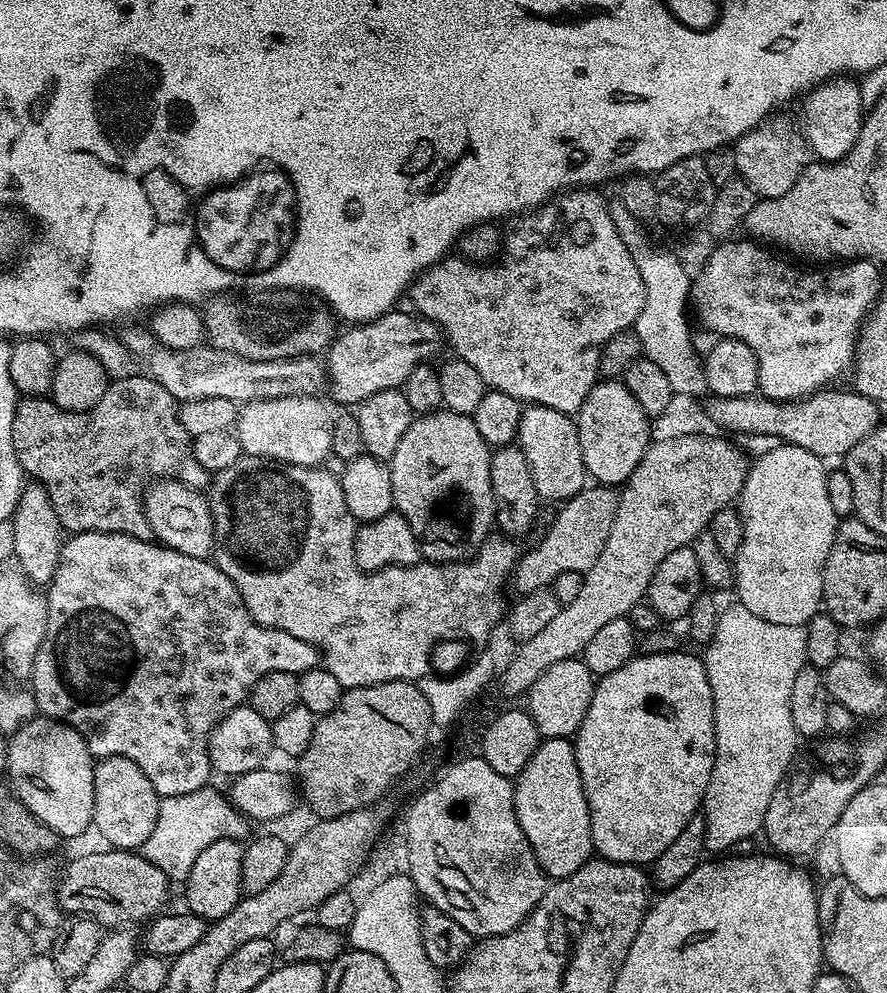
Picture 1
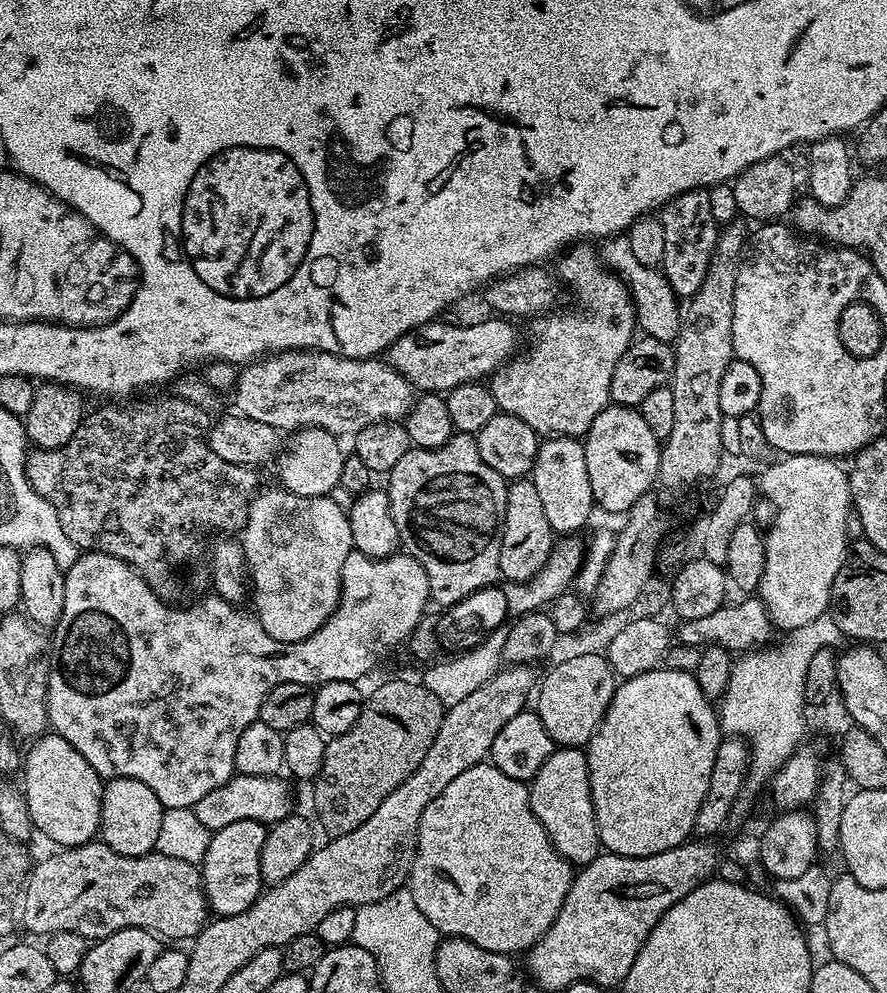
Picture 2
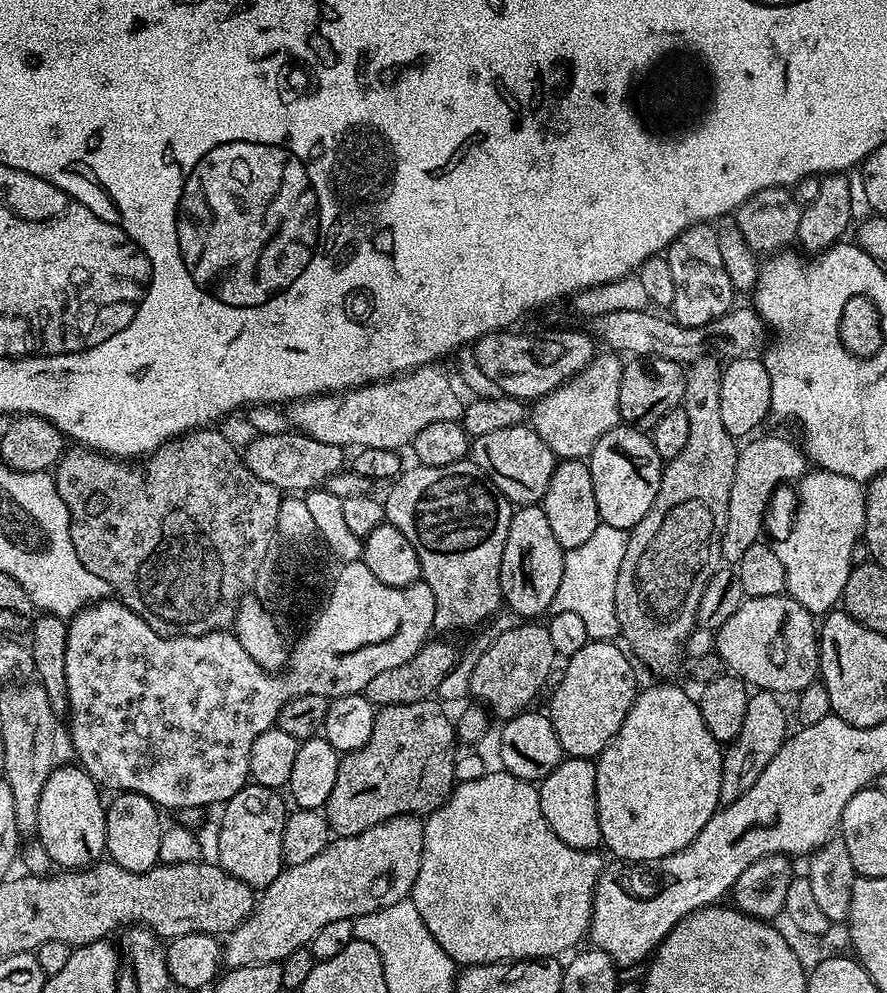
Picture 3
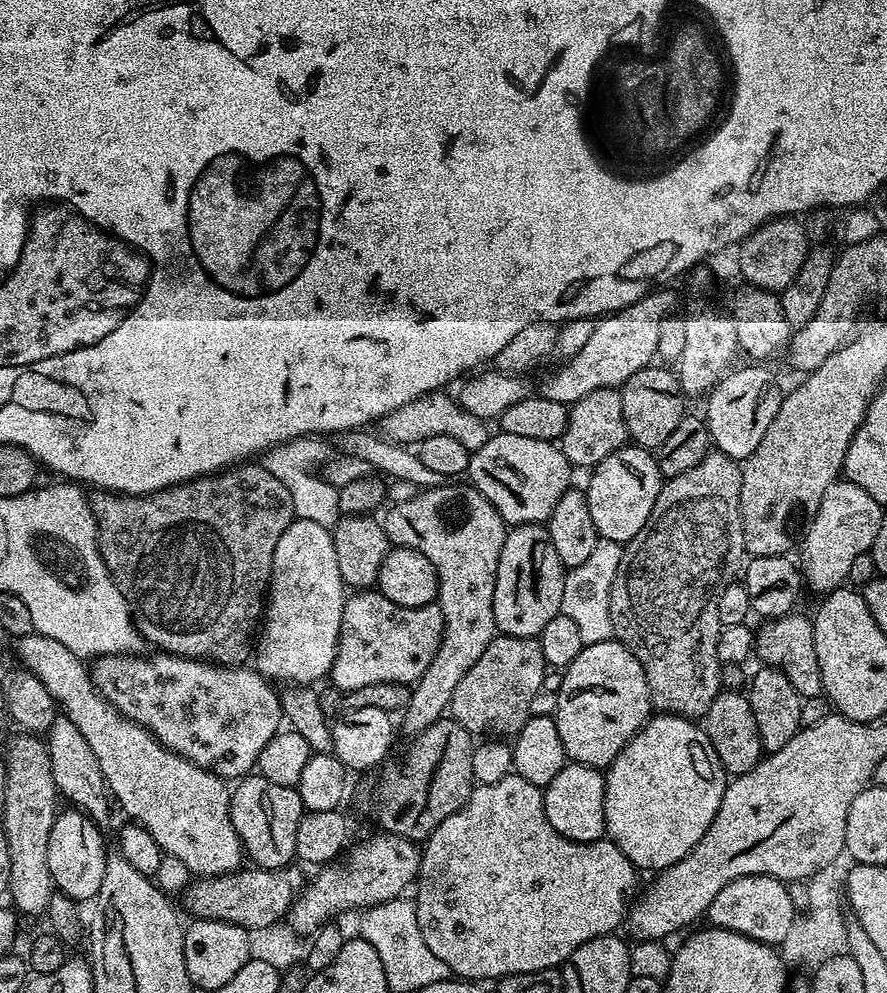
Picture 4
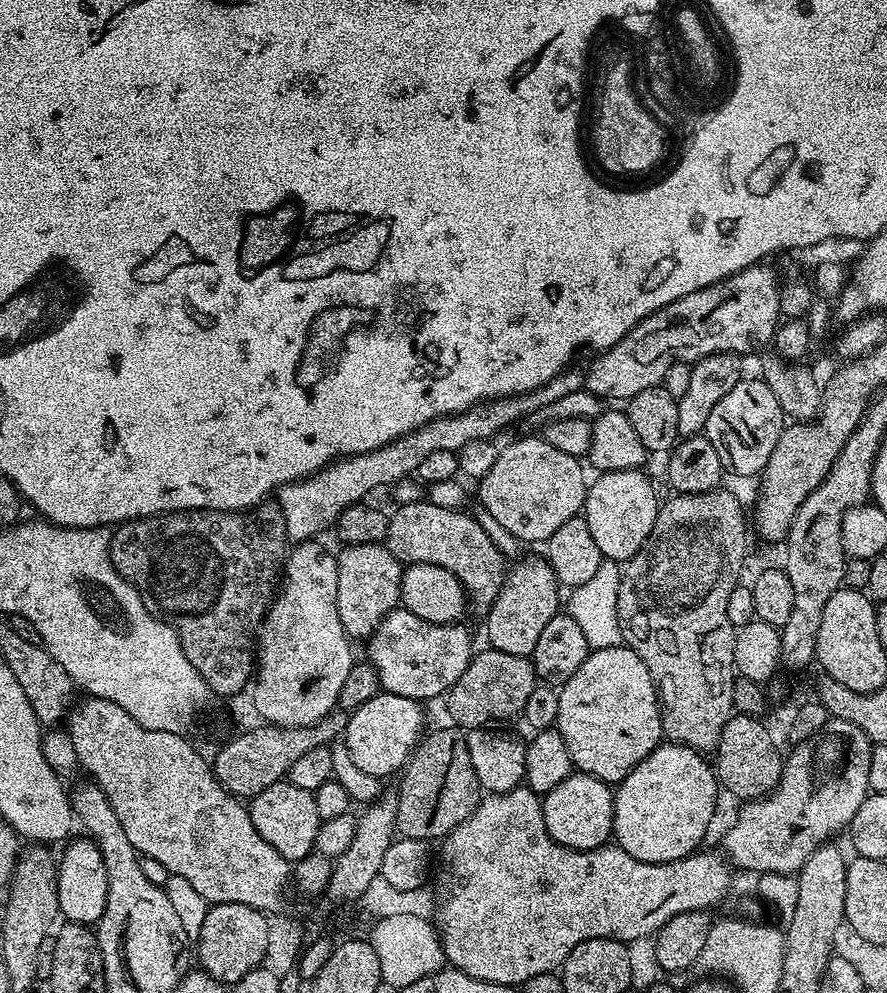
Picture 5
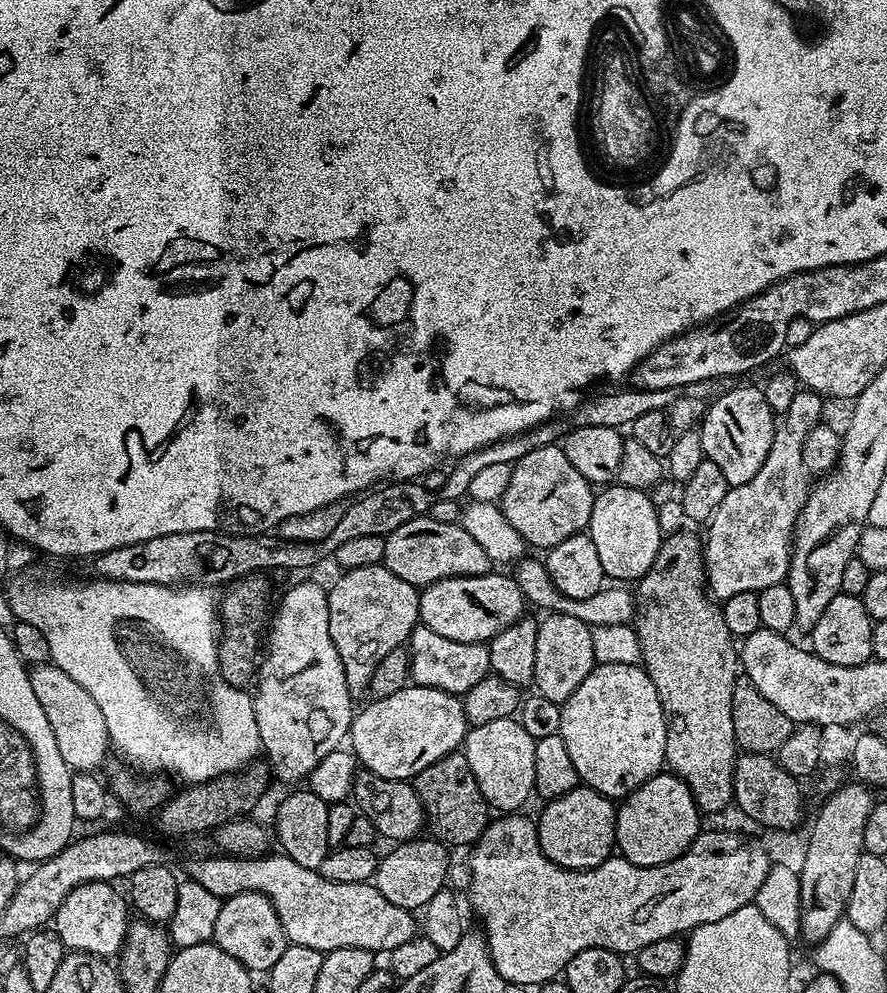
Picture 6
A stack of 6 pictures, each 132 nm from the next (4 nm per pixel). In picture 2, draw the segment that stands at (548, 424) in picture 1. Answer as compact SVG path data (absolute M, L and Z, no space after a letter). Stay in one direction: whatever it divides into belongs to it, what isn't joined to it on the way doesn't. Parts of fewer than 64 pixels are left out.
M553 436L540 445L530 478L538 489L546 519L553 533L576 534L592 516L594 501L590 490L590 470L586 470L586 450L579 439Z

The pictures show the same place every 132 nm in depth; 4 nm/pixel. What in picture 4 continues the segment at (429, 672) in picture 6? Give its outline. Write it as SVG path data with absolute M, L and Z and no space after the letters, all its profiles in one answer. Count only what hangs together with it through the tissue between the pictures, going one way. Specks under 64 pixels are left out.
M379 590L357 591L344 601L330 684L344 694L380 682L411 686L434 662L443 637L444 619L439 604L407 608L390 602Z

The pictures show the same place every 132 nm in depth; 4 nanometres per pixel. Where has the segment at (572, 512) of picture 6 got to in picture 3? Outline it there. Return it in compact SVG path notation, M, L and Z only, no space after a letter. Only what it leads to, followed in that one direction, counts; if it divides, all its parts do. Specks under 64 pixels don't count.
M531 426L494 430L491 434L475 437L470 444L470 459L483 470L488 481L498 489L513 505L540 504L546 494L546 486L550 486L550 478L554 474L558 457L542 442L542 438Z

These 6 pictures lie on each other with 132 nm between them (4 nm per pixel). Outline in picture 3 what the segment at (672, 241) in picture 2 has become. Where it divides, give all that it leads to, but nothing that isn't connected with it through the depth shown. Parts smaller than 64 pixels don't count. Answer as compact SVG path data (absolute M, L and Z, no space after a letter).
M711 223L690 226L666 250L671 277L674 280L674 300L671 315L677 324L697 328L709 324L731 312L734 307L734 289L726 266L722 266L722 253L718 250L716 228Z

